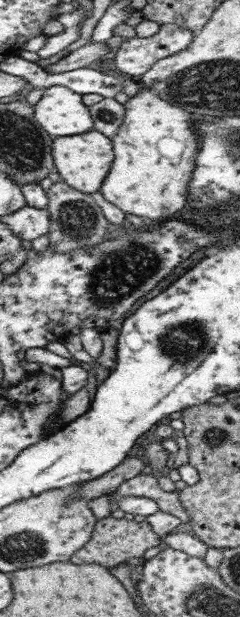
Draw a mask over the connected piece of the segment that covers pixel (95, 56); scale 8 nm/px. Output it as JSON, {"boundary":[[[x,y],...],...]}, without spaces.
{"boundary":[[[109,42],[90,43],[77,48],[77,50],[63,57],[60,61],[47,65],[47,71],[49,73],[63,73],[71,70],[77,70],[78,68],[85,68],[93,66],[102,60],[102,56],[108,52]]]}

